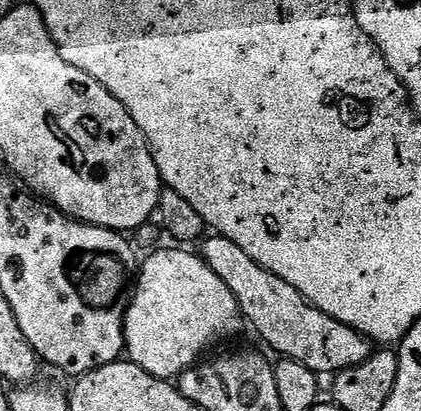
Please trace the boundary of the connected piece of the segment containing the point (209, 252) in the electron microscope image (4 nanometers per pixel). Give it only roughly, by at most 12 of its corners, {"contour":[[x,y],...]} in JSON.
{"contour":[[234,240],[198,253],[261,340],[318,376],[372,339],[306,301]]}

